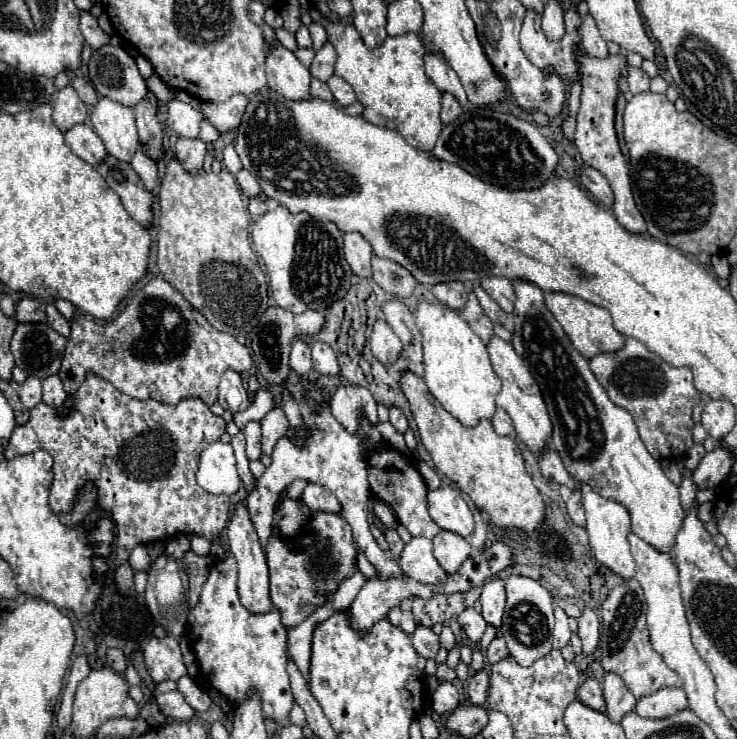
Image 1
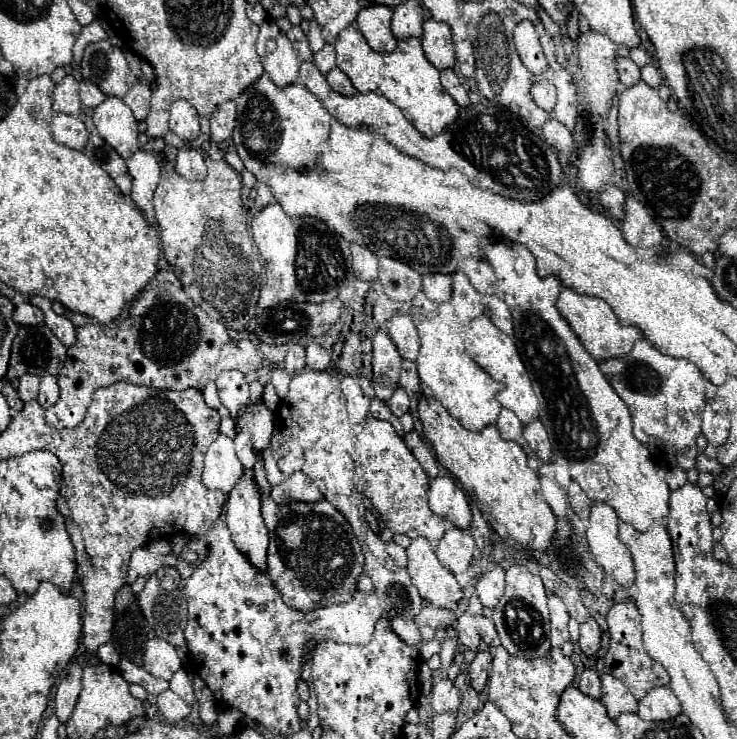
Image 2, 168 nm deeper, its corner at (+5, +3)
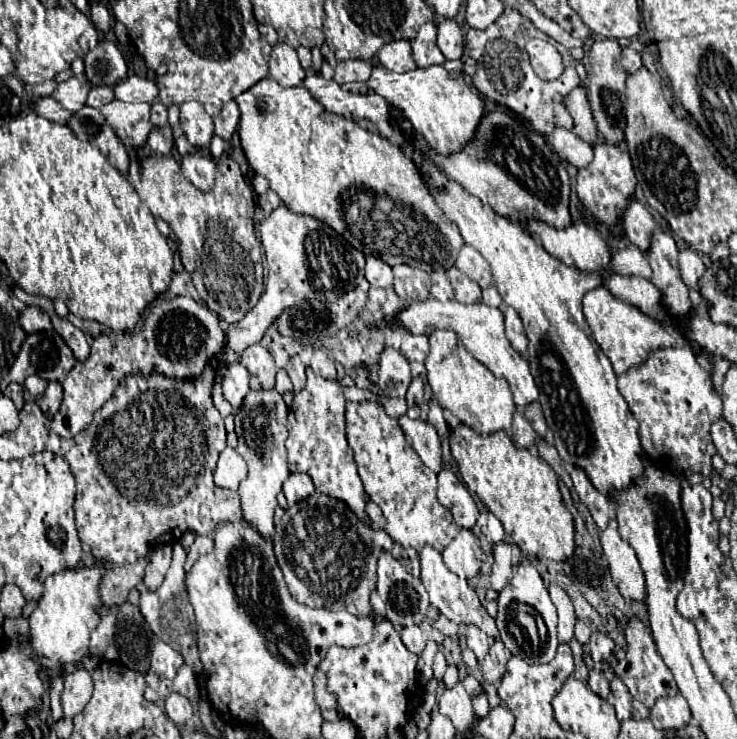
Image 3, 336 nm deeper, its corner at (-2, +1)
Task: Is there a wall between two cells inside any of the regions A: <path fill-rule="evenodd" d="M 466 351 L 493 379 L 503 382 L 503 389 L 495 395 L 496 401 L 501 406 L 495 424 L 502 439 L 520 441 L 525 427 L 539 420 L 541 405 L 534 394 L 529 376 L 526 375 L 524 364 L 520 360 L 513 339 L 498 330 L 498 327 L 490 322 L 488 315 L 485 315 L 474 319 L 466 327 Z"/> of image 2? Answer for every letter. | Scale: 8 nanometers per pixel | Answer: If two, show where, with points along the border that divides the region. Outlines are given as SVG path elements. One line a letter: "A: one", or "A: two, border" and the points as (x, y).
A: two, border (501, 408), (504, 407), (510, 410), (524, 427)

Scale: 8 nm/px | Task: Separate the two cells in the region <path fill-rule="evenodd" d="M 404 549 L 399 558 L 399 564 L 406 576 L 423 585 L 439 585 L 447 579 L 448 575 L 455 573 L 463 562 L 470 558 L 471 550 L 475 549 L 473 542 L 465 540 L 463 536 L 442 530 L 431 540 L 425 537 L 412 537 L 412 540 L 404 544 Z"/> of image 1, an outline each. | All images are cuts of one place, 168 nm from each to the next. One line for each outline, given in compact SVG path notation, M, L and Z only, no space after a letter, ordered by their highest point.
M442 530L433 538L433 555L447 575L459 570L474 549L473 542L467 542L463 536L448 530Z
M412 537L412 540L405 543L404 547L401 558L398 561L406 576L409 576L409 578L416 582L421 582L421 584L429 586L435 586L445 582L448 577L447 572L441 568L441 565L433 555L433 544L431 544L429 538Z

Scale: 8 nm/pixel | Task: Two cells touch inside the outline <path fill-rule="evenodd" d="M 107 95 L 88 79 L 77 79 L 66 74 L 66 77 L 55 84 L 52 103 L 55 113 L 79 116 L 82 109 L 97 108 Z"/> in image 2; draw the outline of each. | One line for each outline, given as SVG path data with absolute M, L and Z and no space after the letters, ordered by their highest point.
M70 74L55 84L52 103L55 113L79 116L84 109L78 92L79 79Z
M80 77L79 79L78 92L82 104L86 109L92 107L96 109L97 106L99 106L99 104L107 97L107 95L104 95L104 93L98 89L97 85L94 85L94 83L88 81L88 79L83 79L83 77Z

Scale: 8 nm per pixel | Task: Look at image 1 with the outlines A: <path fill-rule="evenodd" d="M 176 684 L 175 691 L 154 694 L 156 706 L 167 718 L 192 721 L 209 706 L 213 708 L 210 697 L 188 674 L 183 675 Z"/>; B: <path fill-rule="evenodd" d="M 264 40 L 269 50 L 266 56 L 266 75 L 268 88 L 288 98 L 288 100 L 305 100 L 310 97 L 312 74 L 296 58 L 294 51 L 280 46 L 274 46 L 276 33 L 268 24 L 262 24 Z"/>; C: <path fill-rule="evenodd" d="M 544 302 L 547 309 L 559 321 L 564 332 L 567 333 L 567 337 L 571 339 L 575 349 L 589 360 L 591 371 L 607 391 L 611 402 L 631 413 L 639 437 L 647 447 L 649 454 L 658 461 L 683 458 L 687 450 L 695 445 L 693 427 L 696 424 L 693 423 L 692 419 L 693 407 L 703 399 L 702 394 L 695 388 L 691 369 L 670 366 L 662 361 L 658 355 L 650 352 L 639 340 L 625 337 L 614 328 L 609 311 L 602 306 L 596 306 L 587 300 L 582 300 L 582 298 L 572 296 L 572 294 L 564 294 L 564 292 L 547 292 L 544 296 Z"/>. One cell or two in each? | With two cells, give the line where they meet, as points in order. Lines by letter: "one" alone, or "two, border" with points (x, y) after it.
A: two, border (176, 688), (186, 703), (197, 714)
B: one
C: two, border (626, 337), (618, 350), (599, 353), (589, 360)

